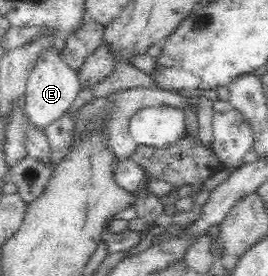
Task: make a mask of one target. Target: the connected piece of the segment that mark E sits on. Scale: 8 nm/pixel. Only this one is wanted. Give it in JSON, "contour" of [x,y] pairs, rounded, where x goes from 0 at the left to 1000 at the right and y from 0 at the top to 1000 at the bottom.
{"contour":[[[213,163],[168,181],[168,196],[138,217],[131,246],[108,268],[82,359],[82,391],[116,453],[160,475],[205,438],[228,442],[246,431],[246,409],[291,337],[306,326],[291,261],[265,250],[231,217],[231,196],[216,196]]]}

